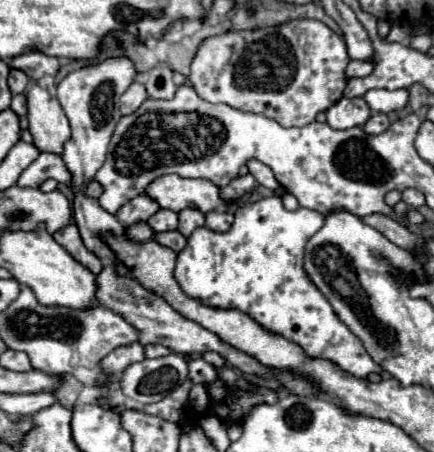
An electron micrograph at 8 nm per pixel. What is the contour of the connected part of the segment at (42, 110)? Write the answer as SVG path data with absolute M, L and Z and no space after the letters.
M33 83L27 93L27 103L33 145L43 153L63 155L63 145L71 139L71 129L57 97Z

